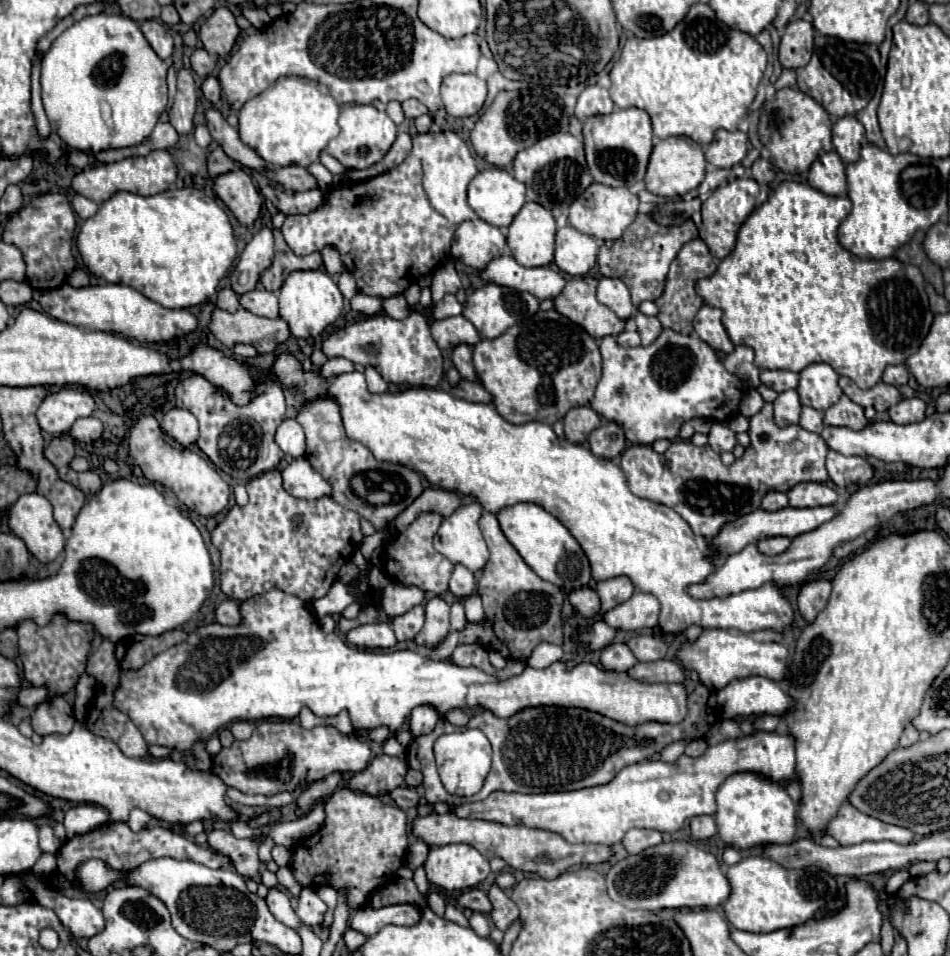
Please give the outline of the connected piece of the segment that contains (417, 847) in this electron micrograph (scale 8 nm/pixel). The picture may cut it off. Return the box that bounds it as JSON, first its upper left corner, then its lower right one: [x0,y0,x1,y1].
[407,840,429,870]

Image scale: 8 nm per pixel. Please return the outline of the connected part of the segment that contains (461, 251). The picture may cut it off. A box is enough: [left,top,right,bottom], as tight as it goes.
[451,218,505,270]

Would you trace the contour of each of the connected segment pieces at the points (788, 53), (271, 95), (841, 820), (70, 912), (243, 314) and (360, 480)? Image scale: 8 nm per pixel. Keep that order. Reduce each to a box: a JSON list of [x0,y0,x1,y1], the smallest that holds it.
[[779,20,815,70],[239,76,339,166],[827,802,915,846],[23,872,105,938],[209,308,289,354],[297,398,423,530]]

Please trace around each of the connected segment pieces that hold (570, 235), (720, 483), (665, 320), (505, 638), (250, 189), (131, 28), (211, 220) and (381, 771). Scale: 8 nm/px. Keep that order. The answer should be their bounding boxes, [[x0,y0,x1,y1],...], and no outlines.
[[555,226,597,276],[621,404,827,538],[655,238,719,334],[429,512,563,660],[213,170,263,226],[41,14,169,154],[77,188,237,308],[349,754,409,796]]

